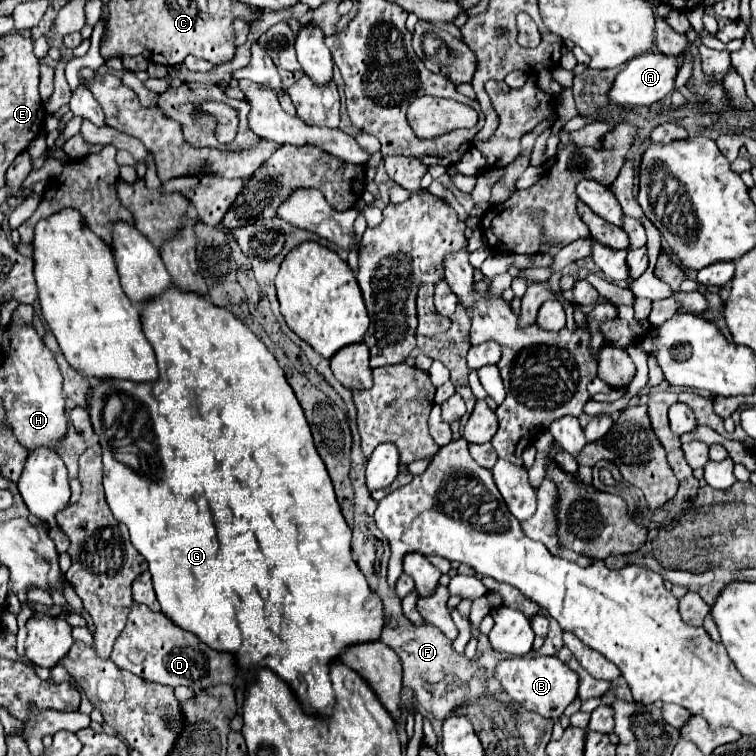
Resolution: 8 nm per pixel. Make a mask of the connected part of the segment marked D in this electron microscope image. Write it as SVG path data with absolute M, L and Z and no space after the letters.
M132 604L126 628L122 630L122 636L116 638L110 658L122 670L128 670L148 682L158 682L172 688L208 688L212 684L232 684L238 674L232 656L228 656L226 652L210 650L194 634L178 628L162 612L152 612L144 604Z

